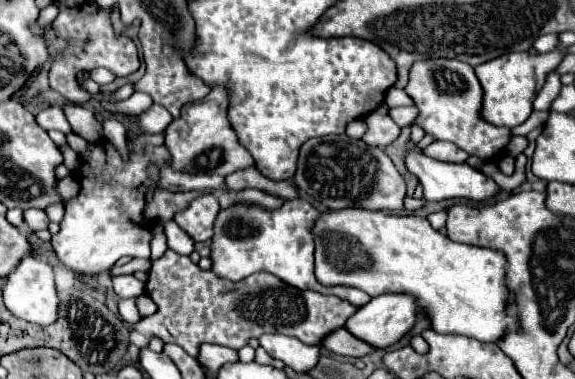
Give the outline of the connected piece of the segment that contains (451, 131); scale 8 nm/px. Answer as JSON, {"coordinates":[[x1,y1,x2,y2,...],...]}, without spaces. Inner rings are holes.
{"coordinates":[[450,58,416,62,410,68,410,82,404,90,412,96,416,108,420,110,416,124,420,124,436,140,454,142,458,148,482,160,490,160,500,154,502,148,506,148,510,140,510,130,492,126,480,118,482,88,474,74,474,68,466,62]]}

